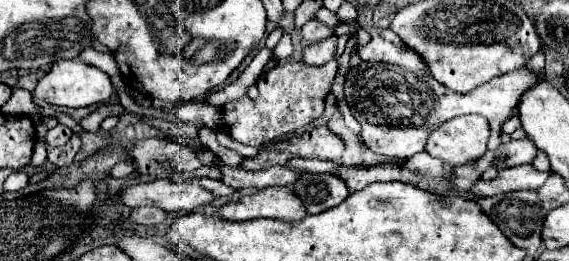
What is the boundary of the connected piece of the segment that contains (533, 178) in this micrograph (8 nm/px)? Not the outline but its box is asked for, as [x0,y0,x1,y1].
[472,165,548,199]

